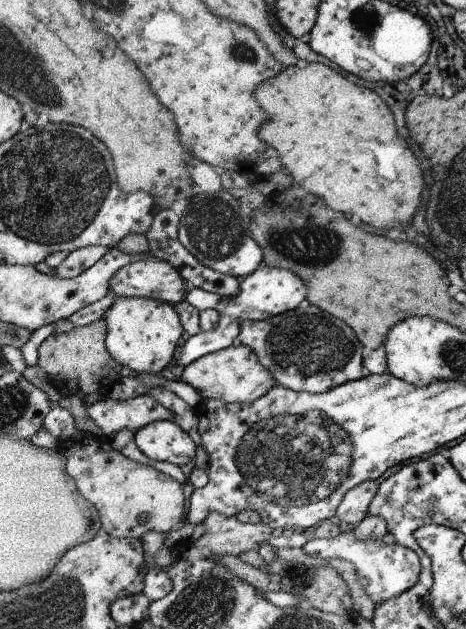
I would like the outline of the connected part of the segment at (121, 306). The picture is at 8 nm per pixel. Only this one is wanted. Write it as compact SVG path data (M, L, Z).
M116 297L112 307L104 314L103 320L107 325L106 347L110 355L123 366L130 367L136 373L158 373L172 361L174 351L178 347L178 339L182 337L182 317L176 307L169 302L150 298Z

